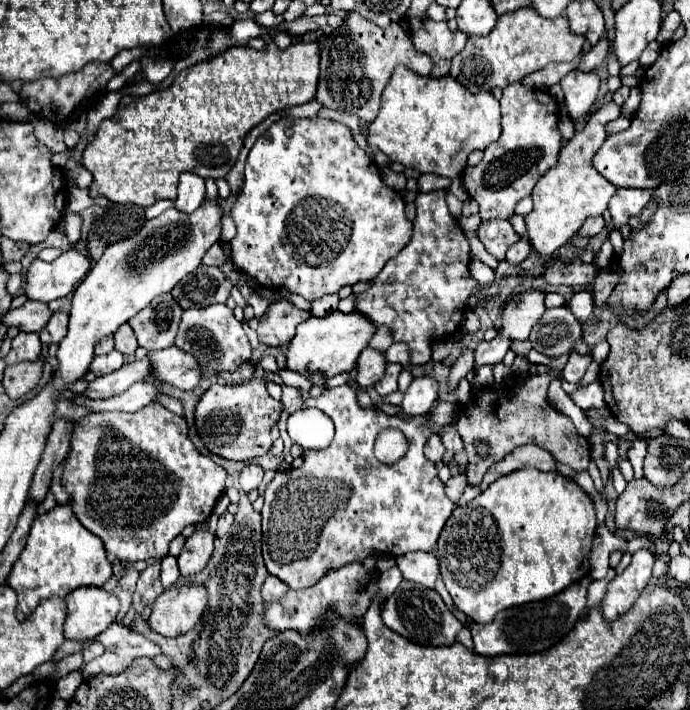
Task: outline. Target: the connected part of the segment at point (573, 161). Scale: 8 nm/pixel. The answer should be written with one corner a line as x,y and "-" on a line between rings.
611,102
591,114
585,130
575,132
575,136
565,142
565,146
559,152
559,160
553,168
549,168
537,182
531,198
533,198
533,210
525,216
527,224
527,240
531,242
533,250
541,256
553,254
557,248
561,248
569,238
583,226
585,218
589,216
601,216
607,210
609,198
615,194
615,186
599,176
595,168
591,168
591,160
595,152
601,148
603,140
607,138
605,126
608,122
617,119
621,115
621,108

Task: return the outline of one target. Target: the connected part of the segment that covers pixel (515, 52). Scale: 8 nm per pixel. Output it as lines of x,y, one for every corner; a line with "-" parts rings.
525,6
499,16
495,28
487,36
469,36
465,48
453,58
449,74
473,94
493,88
503,90
549,62
571,62
581,52
583,42
585,38
581,34
569,30
565,16
543,18

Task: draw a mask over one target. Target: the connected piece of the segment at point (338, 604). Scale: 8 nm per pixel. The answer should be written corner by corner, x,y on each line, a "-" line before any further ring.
363,562
345,564
337,570
329,570
327,576
323,576
315,586
305,590
287,590
287,596
283,596
279,602
265,602
265,626
273,632
285,632
285,630
297,630
301,636
309,636
313,630
315,618
323,616
327,610
337,610
341,618
353,624
361,624
367,608
371,606
373,598
379,592
379,574
367,570

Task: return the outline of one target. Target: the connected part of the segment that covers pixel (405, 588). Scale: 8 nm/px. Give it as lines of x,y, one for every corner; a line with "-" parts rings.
403,580
401,586
387,598
387,604
381,608
381,618
387,628
421,646
449,646
455,642
457,632
463,628
463,624
447,610
435,590
407,580

